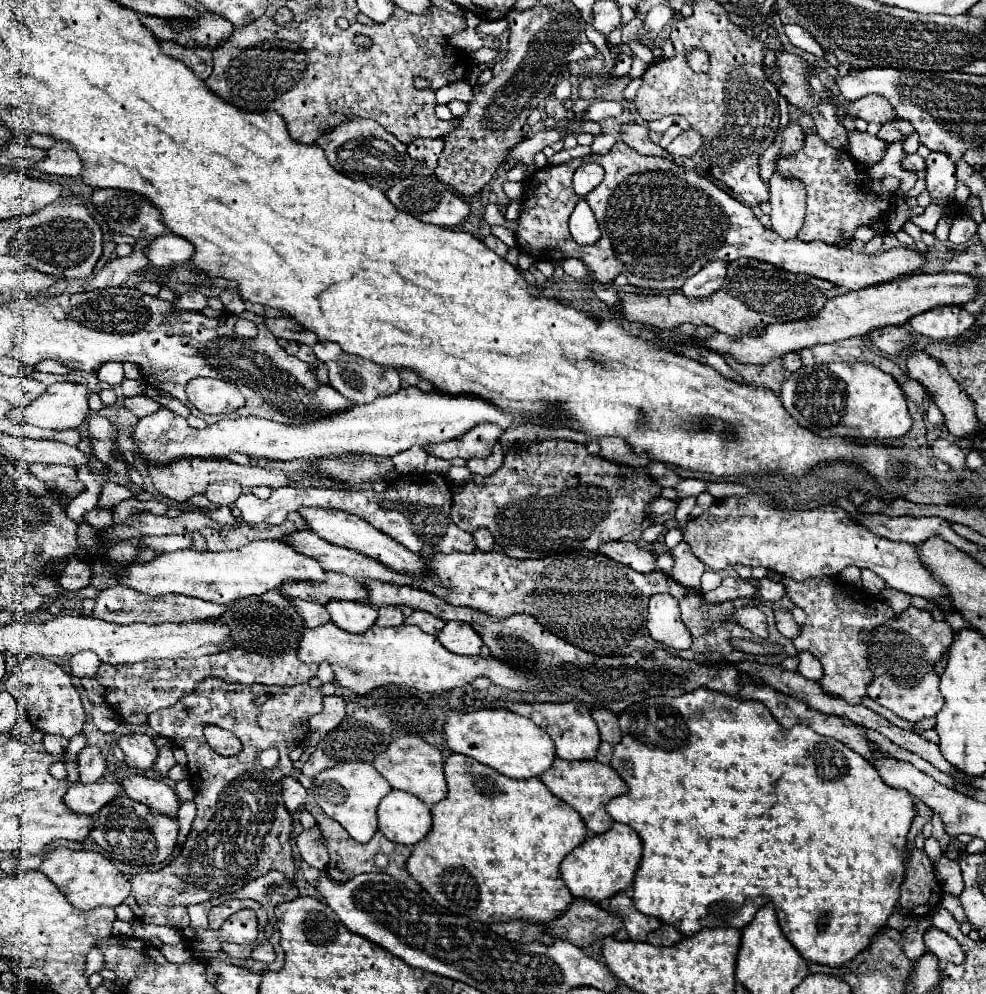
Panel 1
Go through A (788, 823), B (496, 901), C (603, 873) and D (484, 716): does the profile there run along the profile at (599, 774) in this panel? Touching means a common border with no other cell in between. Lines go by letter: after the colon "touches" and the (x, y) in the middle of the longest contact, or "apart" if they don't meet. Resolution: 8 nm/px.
A: touches (618, 796)
B: touches (565, 803)
C: touches (605, 831)
D: touches (549, 767)

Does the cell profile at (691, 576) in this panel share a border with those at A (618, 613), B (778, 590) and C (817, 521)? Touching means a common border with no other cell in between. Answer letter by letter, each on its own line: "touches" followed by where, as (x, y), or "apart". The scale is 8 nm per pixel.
A: touches (682, 584)
B: apart
C: touches (694, 554)

